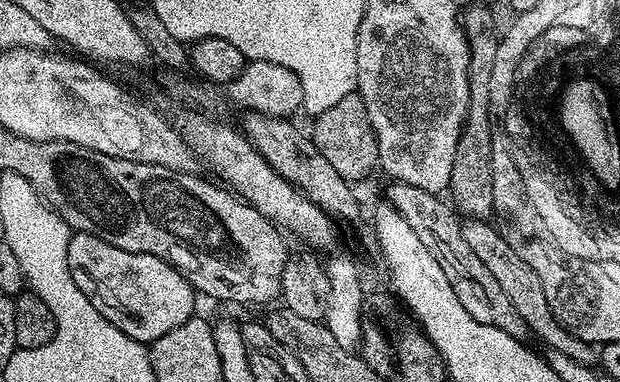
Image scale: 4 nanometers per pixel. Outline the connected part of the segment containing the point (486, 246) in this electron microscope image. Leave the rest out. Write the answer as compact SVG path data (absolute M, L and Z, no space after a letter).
M465 219L461 224L461 232L463 238L467 240L467 245L475 249L479 261L483 261L483 265L487 265L495 281L499 281L499 286L503 289L503 293L507 293L511 305L515 305L519 317L523 317L523 321L534 336L537 334L546 343L546 348L567 353L567 357L580 363L593 365L598 362L596 360L598 348L592 343L575 337L560 323L555 313L551 313L551 305L547 305L547 297L543 293L543 285L539 282L535 269L531 269L531 265L527 265L527 261L523 261L523 257L519 257L519 253L515 253L515 249L511 249L507 241L503 241L503 237L492 222L483 219Z

